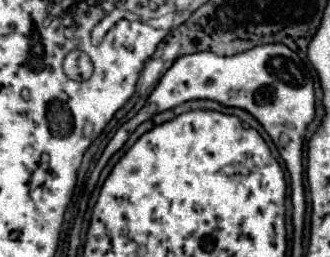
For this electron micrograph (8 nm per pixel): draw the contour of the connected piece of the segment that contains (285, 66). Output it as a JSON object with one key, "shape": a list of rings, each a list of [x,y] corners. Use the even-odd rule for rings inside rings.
{"shape":[[[262,44],[262,46],[256,46],[256,48],[252,48],[248,52],[242,52],[242,54],[236,54],[236,56],[216,56],[212,52],[196,52],[196,54],[188,54],[188,56],[178,58],[170,66],[170,70],[162,76],[158,86],[152,90],[150,98],[144,104],[144,108],[130,122],[126,122],[108,142],[108,146],[106,146],[100,159],[88,175],[88,180],[97,181],[99,179],[106,162],[110,160],[112,154],[116,153],[116,150],[123,147],[130,136],[130,132],[138,124],[142,124],[144,120],[150,120],[152,116],[156,116],[156,114],[160,114],[164,110],[176,108],[178,104],[184,104],[188,100],[214,100],[214,102],[218,102],[222,106],[242,108],[242,110],[250,112],[264,126],[264,130],[268,132],[268,136],[276,144],[282,160],[286,162],[286,168],[290,172],[290,188],[292,190],[304,190],[304,180],[302,180],[302,172],[304,172],[302,170],[302,138],[304,138],[306,126],[314,118],[314,82],[312,82],[312,76],[308,72],[306,64],[300,60],[300,56],[296,52],[292,52],[284,44],[266,44],[266,46]]]}

